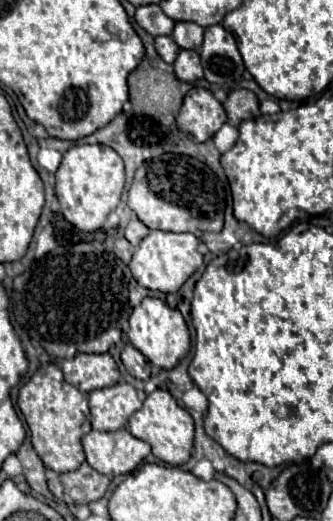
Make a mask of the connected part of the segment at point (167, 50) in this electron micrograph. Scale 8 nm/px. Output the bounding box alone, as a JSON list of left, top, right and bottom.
[156,36,180,64]

